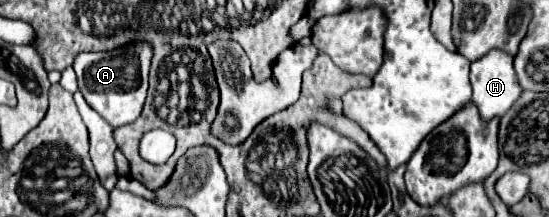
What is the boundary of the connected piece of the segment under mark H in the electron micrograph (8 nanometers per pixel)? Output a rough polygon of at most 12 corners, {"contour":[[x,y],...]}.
{"contour":[[491,50],[471,64],[473,102],[503,116],[523,88],[513,54]]}

